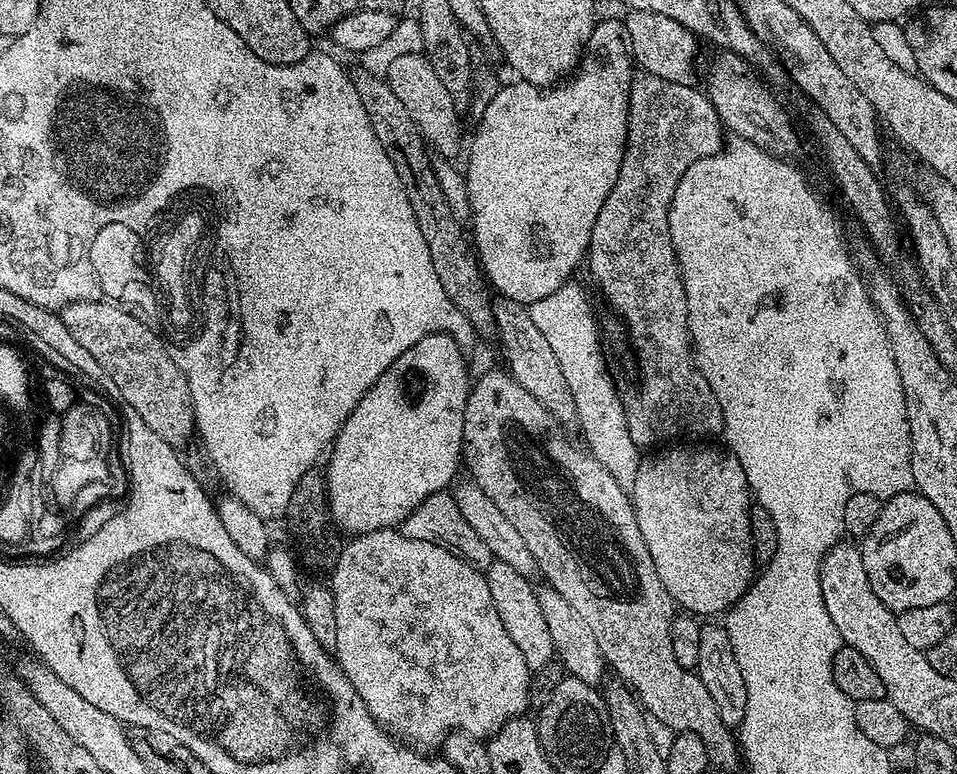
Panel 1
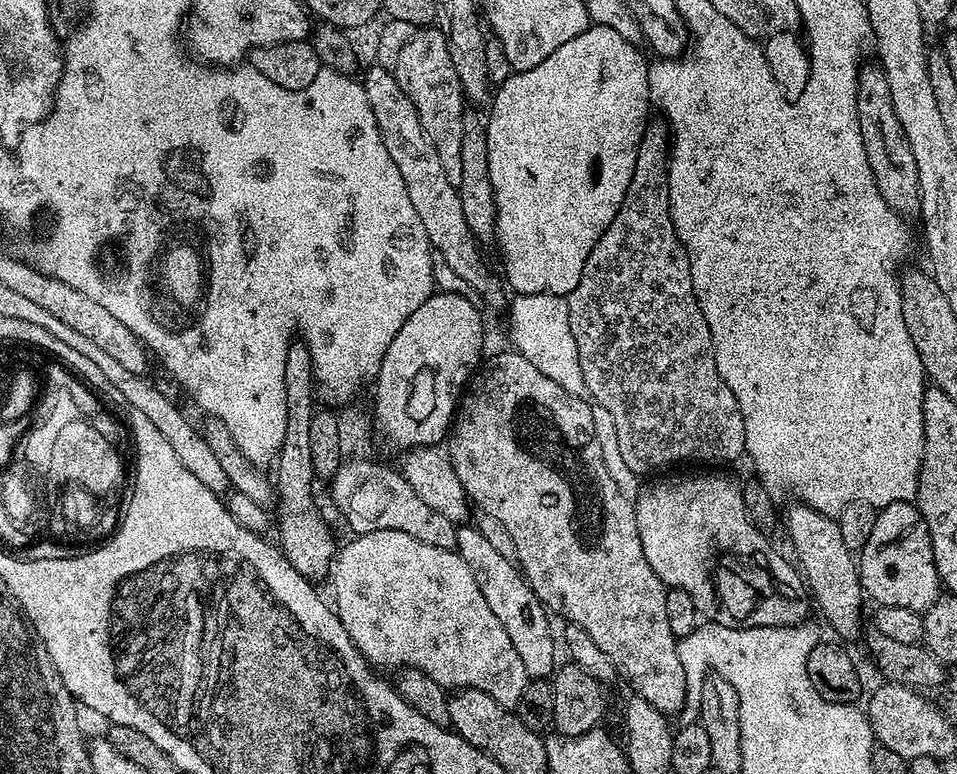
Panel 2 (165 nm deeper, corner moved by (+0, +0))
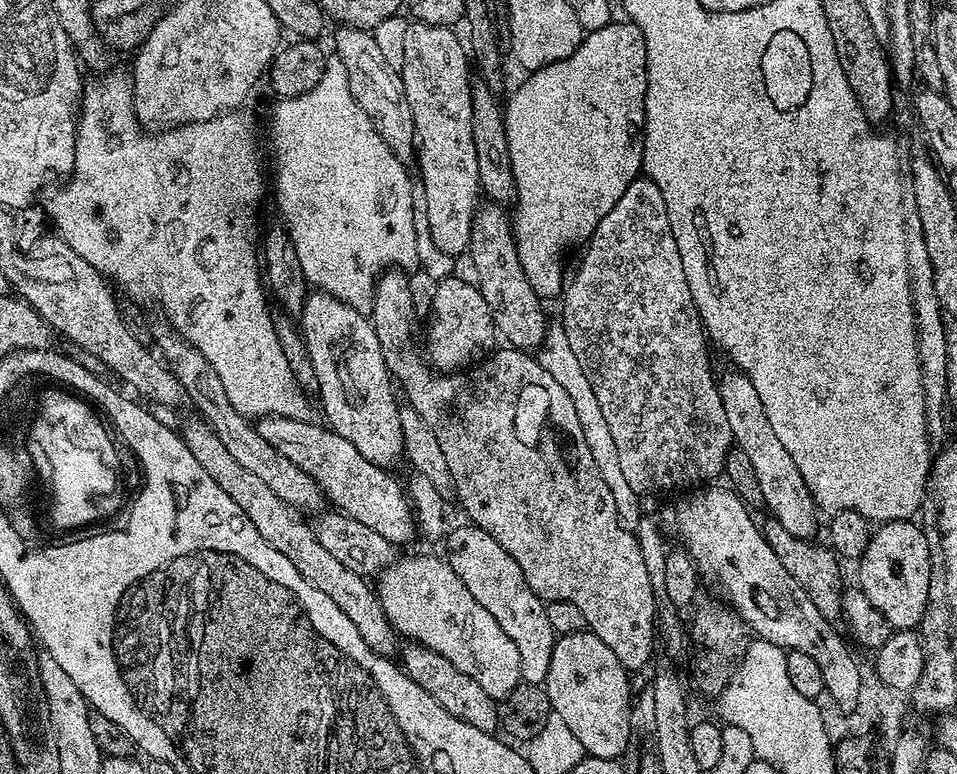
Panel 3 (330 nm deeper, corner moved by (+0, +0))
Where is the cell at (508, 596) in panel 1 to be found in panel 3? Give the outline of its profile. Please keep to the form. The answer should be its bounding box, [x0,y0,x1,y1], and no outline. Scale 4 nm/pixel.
[446,522,558,685]

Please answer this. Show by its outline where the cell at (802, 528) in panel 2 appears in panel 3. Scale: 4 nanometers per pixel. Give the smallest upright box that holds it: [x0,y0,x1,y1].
[718,371,818,540]

